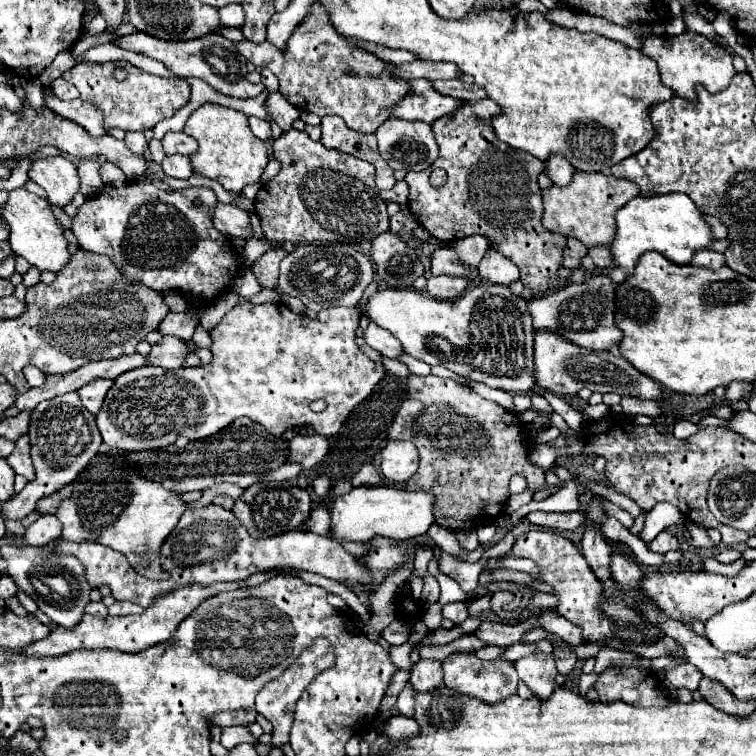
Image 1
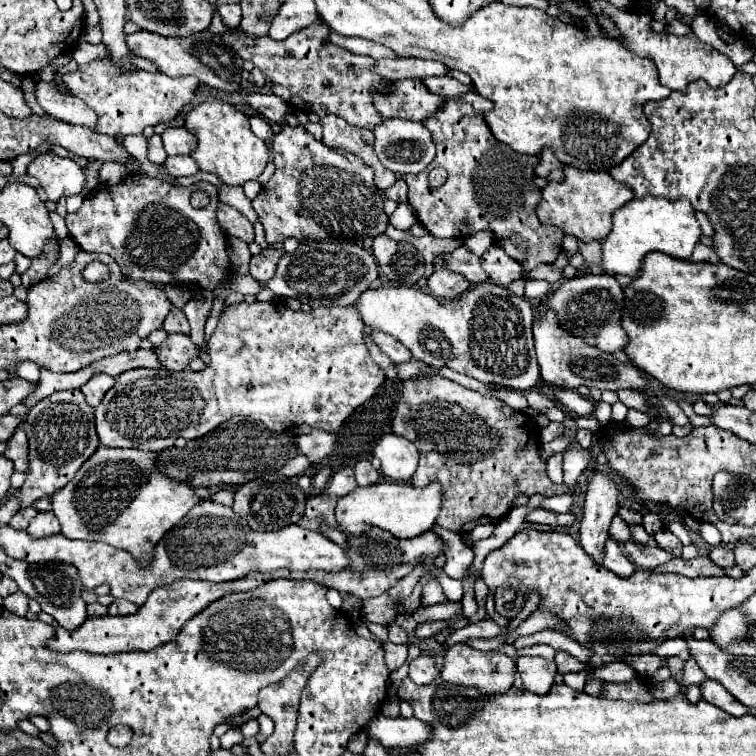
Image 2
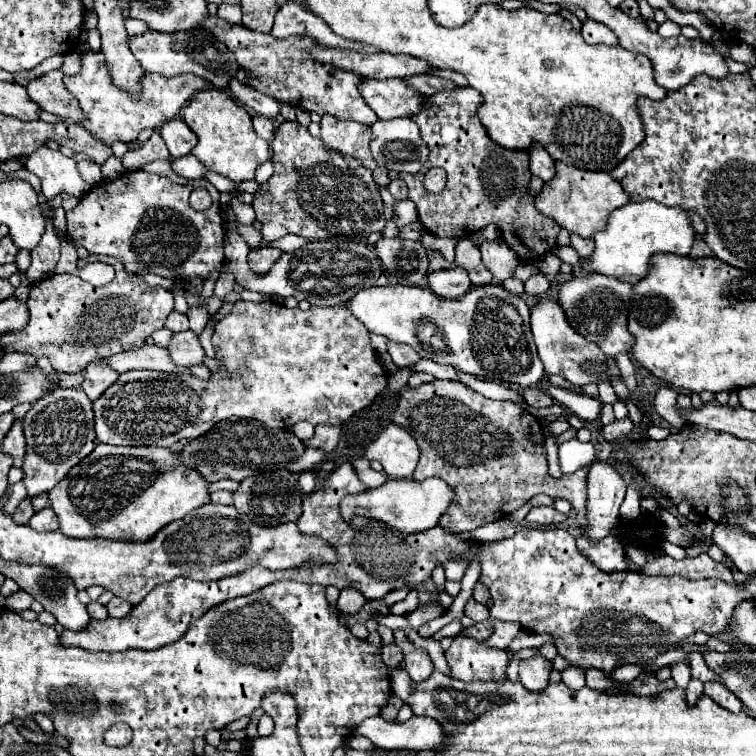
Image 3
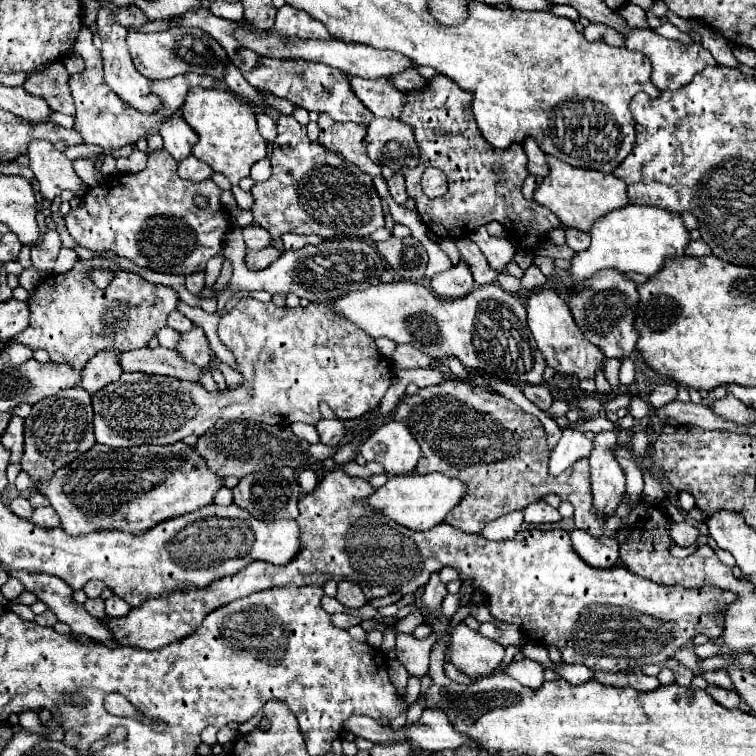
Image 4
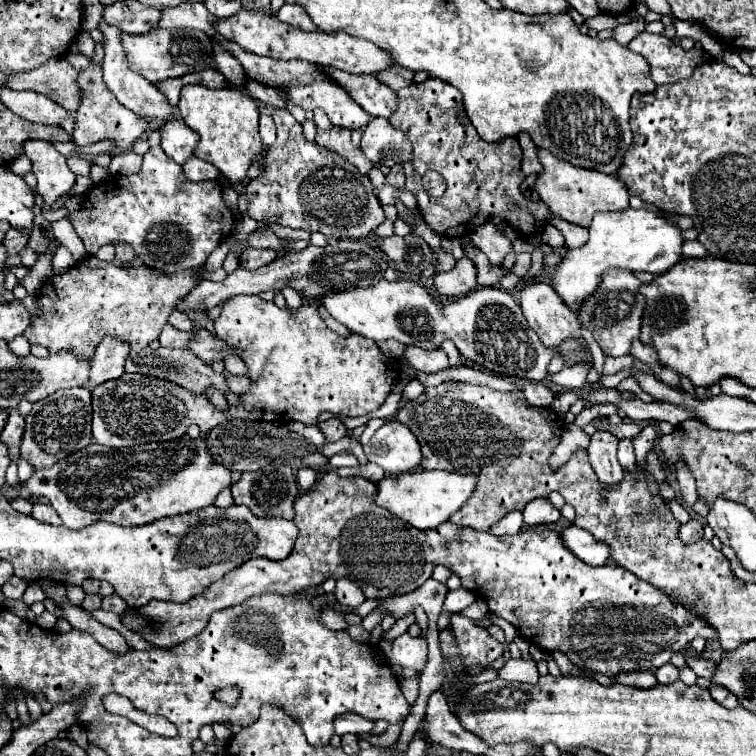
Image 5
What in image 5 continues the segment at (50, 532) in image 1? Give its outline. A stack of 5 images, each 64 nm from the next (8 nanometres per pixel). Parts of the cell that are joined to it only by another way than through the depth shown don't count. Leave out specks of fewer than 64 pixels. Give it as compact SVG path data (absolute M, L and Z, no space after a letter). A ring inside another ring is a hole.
M34 502L32 504L32 516L40 522L46 522L46 524L62 524L60 522L60 516L56 514L56 510L52 510L52 506L48 504L42 504L42 502Z

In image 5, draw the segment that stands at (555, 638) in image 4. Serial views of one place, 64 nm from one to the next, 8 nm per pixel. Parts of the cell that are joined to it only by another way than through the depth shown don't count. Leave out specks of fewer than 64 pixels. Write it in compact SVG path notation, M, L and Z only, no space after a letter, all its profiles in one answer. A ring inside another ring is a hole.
M334 472L324 474L322 480L318 480L294 502L294 524L298 526L300 534L288 558L284 558L282 562L252 558L244 562L244 566L224 574L220 580L208 586L204 594L184 604L162 600L148 602L140 612L148 614L154 622L158 622L158 626L152 630L144 630L142 636L154 646L170 648L198 636L208 626L212 612L238 606L240 602L256 594L274 592L286 596L302 592L310 586L320 586L326 578L348 578L362 588L366 598L388 598L394 594L406 594L422 586L432 576L432 568L436 564L442 564L460 576L464 588L480 592L478 596L488 604L490 612L508 620L528 644L534 644L546 652L562 650L576 666L588 668L592 672L618 676L622 672L652 670L668 662L672 654L684 650L696 636L702 636L706 640L716 638L714 628L710 628L700 616L696 616L692 610L686 610L678 600L656 590L652 584L640 580L630 570L624 570L616 564L584 564L570 550L564 548L558 532L554 530L524 530L514 536L494 536L488 530L440 524L430 532L422 532L392 516L392 512L378 508L374 498L374 482L362 476L340 478Z

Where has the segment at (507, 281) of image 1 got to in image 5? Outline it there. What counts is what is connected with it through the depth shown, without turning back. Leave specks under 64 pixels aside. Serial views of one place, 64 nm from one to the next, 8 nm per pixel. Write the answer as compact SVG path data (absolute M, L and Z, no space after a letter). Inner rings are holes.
M492 222L478 226L470 234L470 240L488 256L490 264L494 264L494 266L502 264L504 256L512 250L512 242Z

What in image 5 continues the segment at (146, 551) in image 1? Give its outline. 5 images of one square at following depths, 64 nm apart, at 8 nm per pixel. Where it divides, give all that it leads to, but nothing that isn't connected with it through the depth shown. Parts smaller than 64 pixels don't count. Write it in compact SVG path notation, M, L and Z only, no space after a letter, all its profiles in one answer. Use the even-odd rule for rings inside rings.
M182 438L148 442L142 446L114 450L90 444L52 468L34 470L20 488L32 498L46 498L62 518L62 524L78 530L104 520L120 526L150 524L158 518L188 514L214 504L220 490L232 484L230 470L220 466L208 450L208 438Z

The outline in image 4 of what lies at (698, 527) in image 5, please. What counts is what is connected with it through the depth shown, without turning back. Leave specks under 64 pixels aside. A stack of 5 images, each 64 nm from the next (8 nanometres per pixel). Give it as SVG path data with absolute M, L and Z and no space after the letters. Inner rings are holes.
M688 522L672 526L672 540L678 546L692 546L692 544L696 544L698 536L700 536L700 530L696 526L688 524Z

